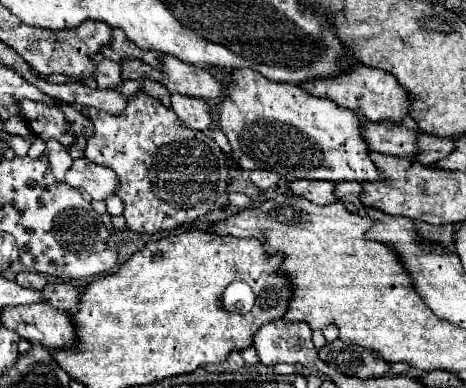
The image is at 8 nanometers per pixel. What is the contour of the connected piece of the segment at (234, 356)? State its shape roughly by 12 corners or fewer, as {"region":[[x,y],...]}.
{"region":[[229,352],[225,362],[207,364],[209,372],[235,372],[245,366],[239,352]]}

